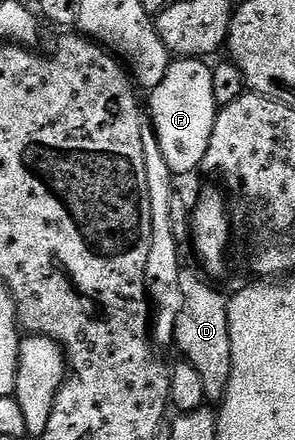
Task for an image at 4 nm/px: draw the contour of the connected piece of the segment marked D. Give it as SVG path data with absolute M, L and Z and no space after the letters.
M184 266L181 270L181 314L177 314L177 330L174 347L179 348L182 359L201 377L205 389L205 401L212 405L222 405L223 395L227 393L229 378L233 370L233 350L229 338L229 314L226 295L222 296L214 288L206 272L198 267Z

